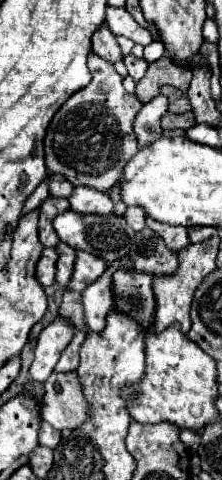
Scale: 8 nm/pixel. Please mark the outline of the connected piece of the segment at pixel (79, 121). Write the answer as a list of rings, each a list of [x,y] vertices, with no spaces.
[[[91,53],[89,63],[91,63],[91,73],[93,73],[91,83],[67,99],[67,103],[59,109],[59,113],[55,113],[47,129],[45,161],[51,173],[63,173],[75,187],[87,185],[97,191],[109,191],[111,185],[115,185],[115,181],[121,179],[123,167],[127,165],[127,161],[139,151],[139,143],[133,133],[133,119],[137,111],[143,107],[143,103],[125,91],[121,75],[115,71],[113,65],[107,65],[107,61],[103,61],[95,53]]]

